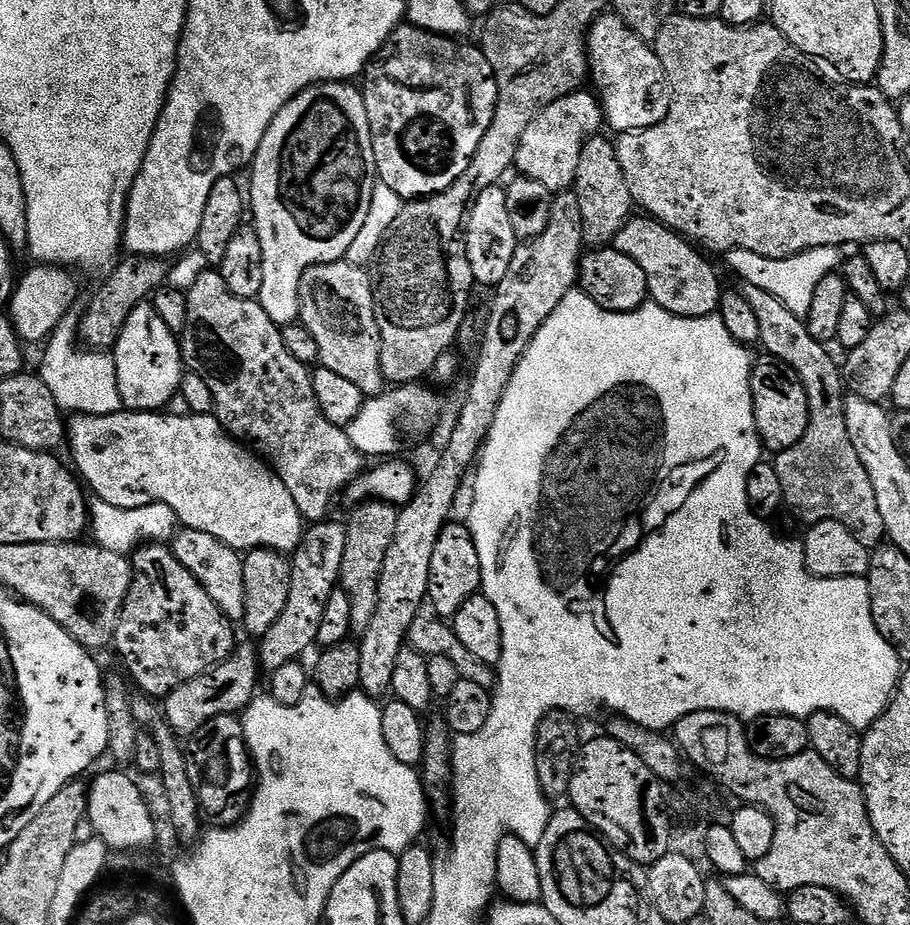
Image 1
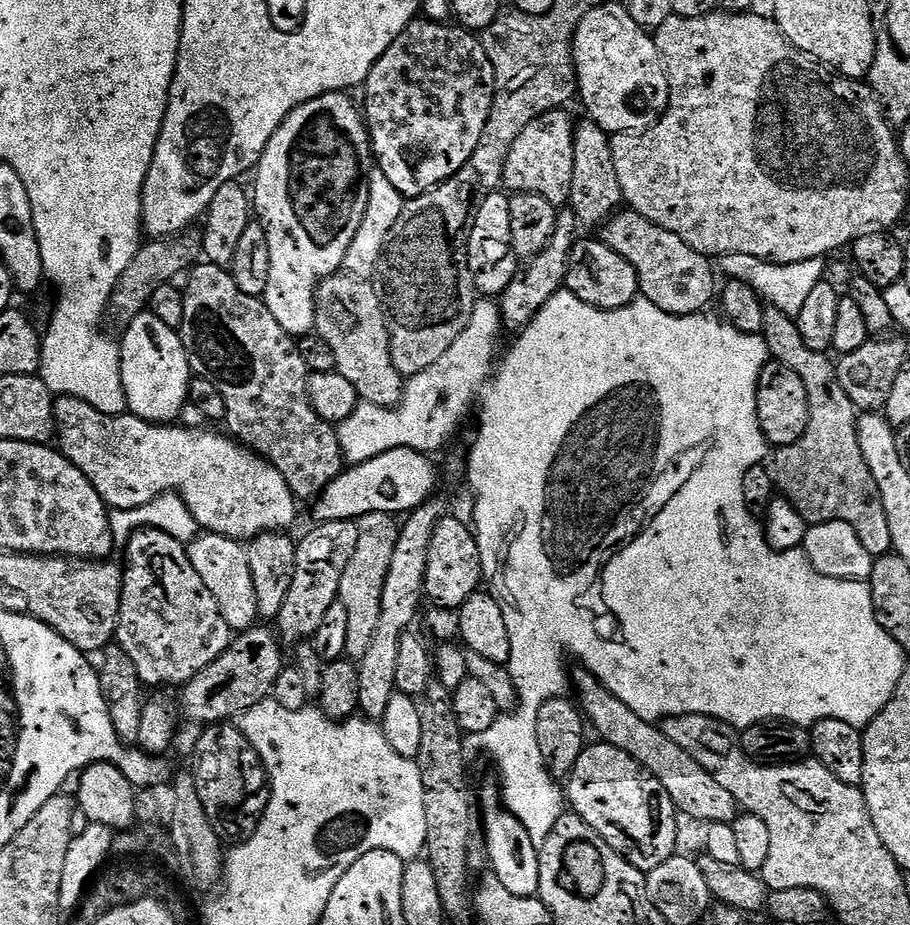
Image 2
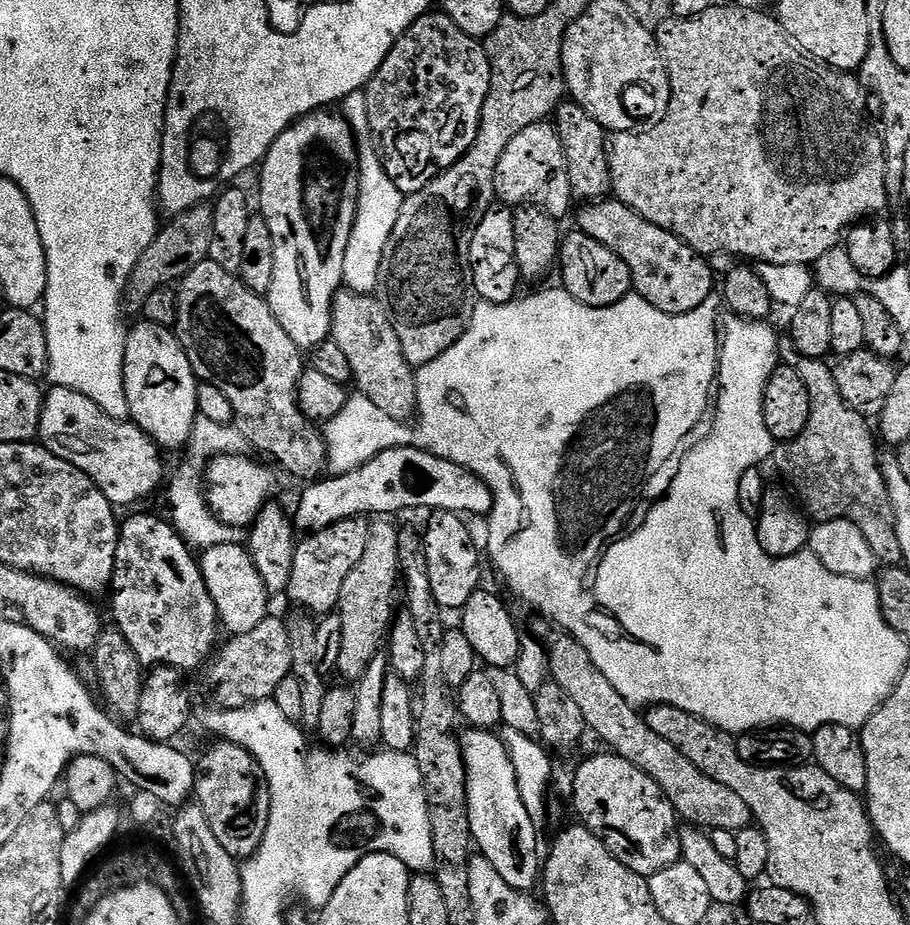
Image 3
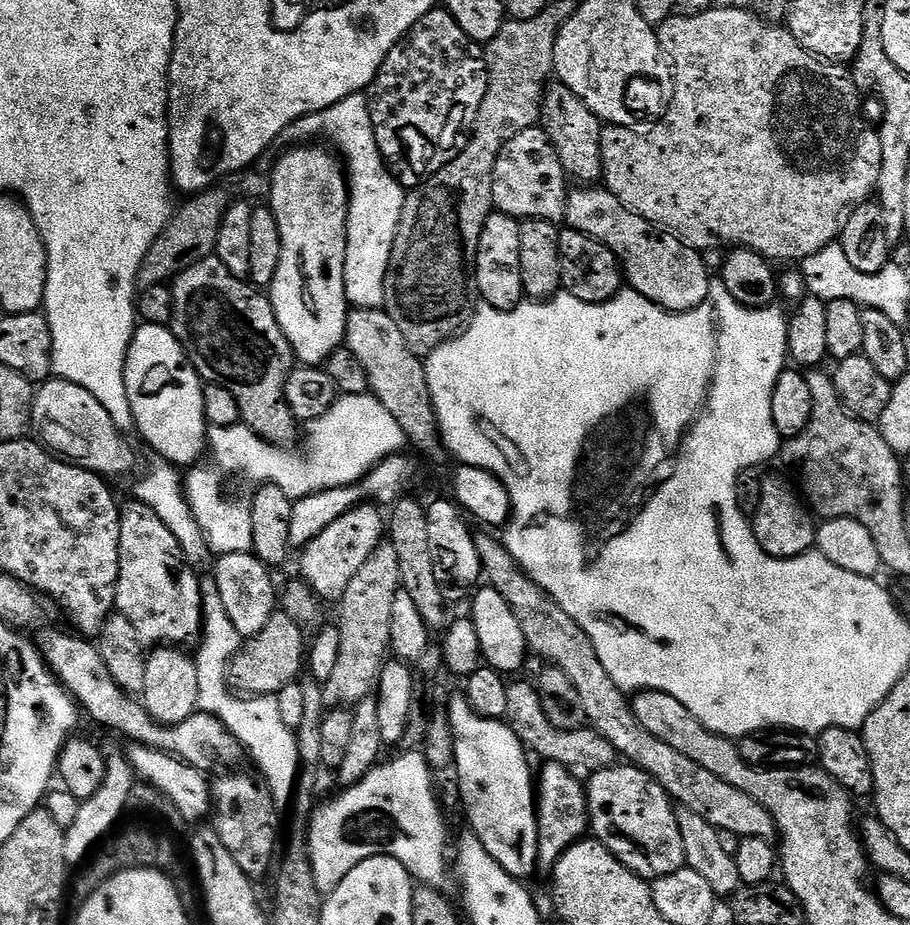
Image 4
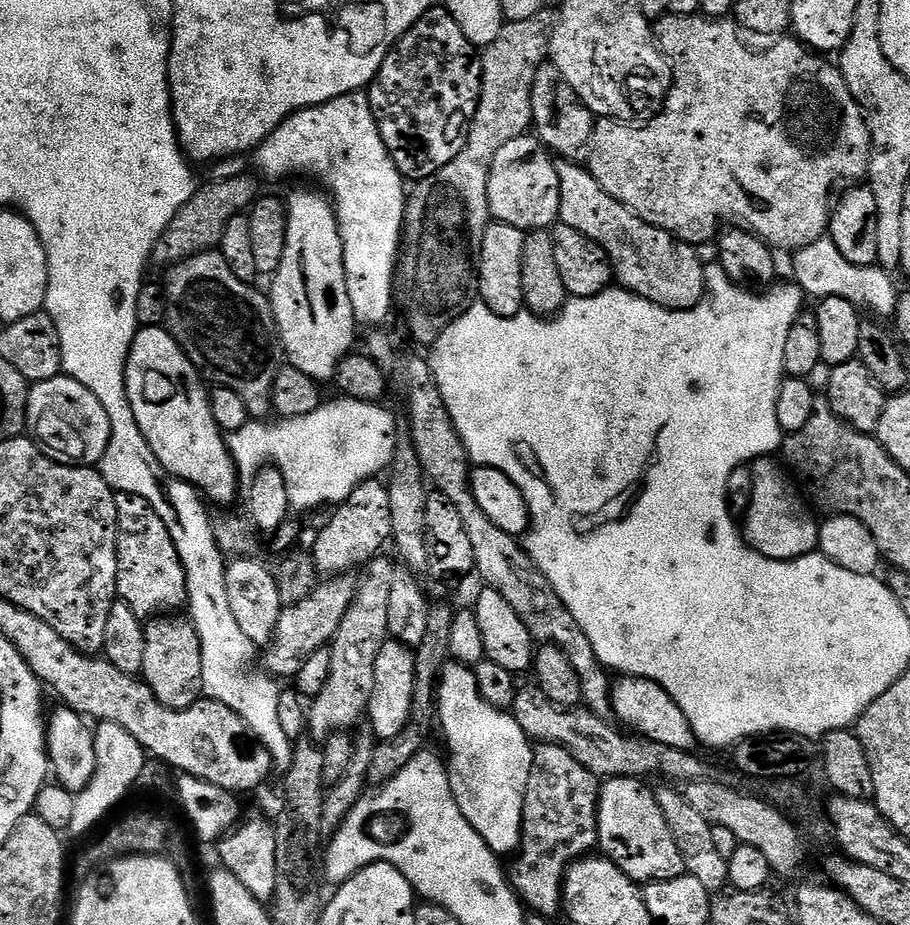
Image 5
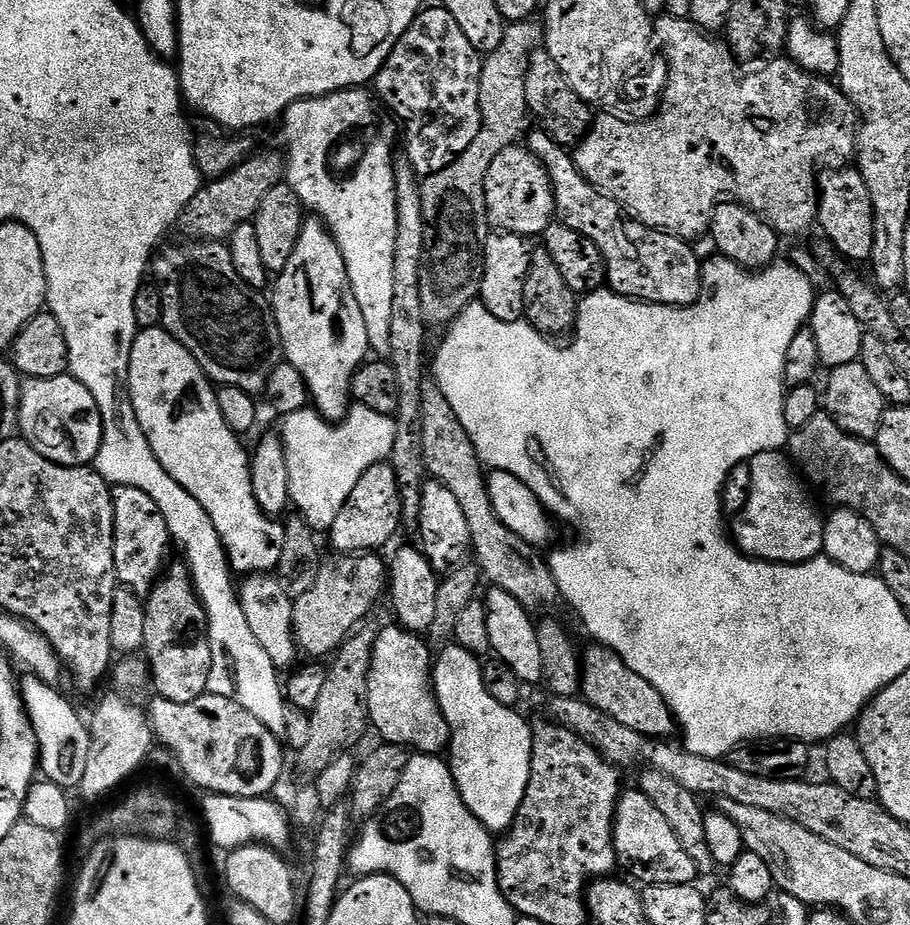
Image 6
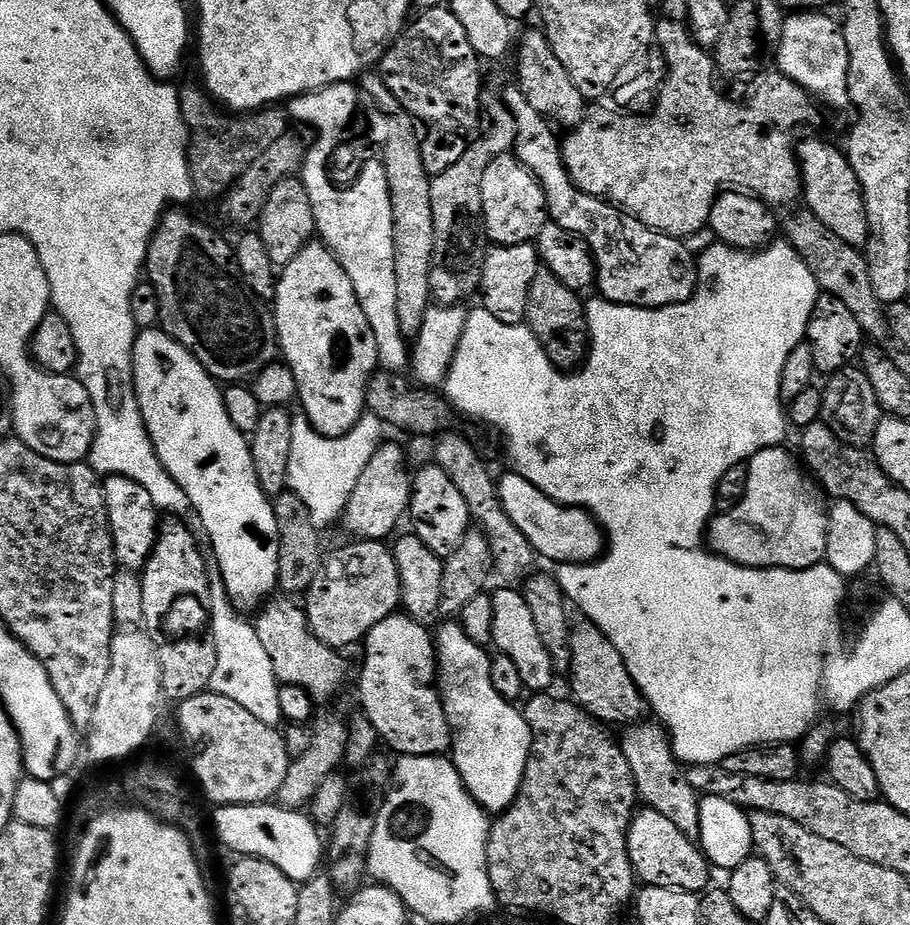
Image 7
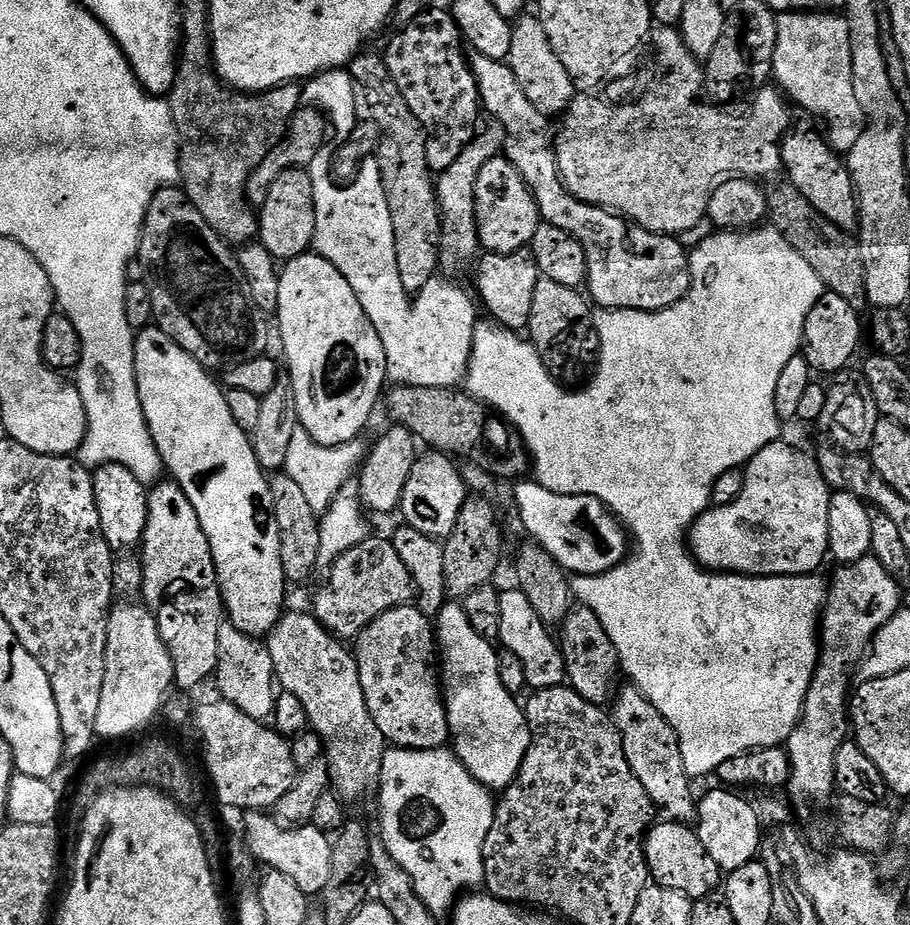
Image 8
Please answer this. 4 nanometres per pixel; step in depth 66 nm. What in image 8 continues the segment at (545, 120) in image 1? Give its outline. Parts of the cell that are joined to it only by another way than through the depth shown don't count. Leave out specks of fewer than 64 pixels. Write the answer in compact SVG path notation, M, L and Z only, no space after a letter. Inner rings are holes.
M503 155L496 156L478 174L476 187L476 221L480 246L485 253L510 254L523 252L534 238L534 230L541 224L540 211L526 186L522 174Z

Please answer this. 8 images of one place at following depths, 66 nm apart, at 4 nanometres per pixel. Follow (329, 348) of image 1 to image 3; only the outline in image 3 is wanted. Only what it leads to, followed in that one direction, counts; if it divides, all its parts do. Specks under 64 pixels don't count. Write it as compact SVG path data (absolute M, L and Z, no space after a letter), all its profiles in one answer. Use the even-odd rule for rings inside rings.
M337 292L332 299L330 339L346 354L359 395L370 398L382 414L395 420L408 422L416 416L416 374L402 354L398 334L394 334L394 326L379 298L363 292Z

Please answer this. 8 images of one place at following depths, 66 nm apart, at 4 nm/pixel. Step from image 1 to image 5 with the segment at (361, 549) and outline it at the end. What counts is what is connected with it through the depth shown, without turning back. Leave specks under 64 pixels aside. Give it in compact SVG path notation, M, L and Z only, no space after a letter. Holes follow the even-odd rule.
M377 558L367 565L368 578L359 583L355 602L352 603L346 618L342 620L342 626L332 639L330 645L332 653L330 678L326 678L326 686L322 686L322 690L314 697L308 708L308 732L313 741L324 742L329 736L343 733L345 730L352 730L352 727L360 719L363 721L367 717L368 707L372 701L374 686L376 685L375 666L382 646L388 643L390 639L388 634L388 627L390 626L390 588L394 586L394 578L398 571L397 565L394 566L390 561L384 559Z

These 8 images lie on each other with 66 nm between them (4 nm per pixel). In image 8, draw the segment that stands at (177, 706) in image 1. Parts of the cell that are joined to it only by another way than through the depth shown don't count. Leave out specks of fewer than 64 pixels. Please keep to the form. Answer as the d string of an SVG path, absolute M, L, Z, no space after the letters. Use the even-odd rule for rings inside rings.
M376 534L369 535L367 540L358 542L350 550L343 552L339 558L327 569L328 581L320 588L320 593L316 596L316 608L314 615L322 627L332 633L341 642L355 641L374 618L386 614L386 610L394 610L403 604L412 604L417 593L416 586L410 576L410 570L406 568L406 562L402 562L402 557L398 555L398 550L394 550L391 539L384 540Z

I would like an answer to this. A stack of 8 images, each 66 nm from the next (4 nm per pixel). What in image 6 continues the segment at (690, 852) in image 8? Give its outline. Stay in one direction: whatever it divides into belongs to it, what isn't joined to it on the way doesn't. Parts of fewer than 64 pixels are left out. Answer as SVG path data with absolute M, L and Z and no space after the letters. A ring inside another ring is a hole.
M625 791L621 795L616 807L616 826L612 829L612 841L616 847L619 867L625 868L633 876L633 881L641 880L641 885L682 886L697 883L698 869L694 858L690 858L690 854L682 850L682 842L678 842L678 834L670 830L670 822L666 822L666 817L661 812L654 810L650 798L646 798L642 791Z

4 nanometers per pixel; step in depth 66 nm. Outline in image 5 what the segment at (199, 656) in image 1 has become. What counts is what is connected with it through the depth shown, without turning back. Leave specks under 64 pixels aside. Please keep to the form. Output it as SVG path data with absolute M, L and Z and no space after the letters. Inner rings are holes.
M118 492L116 493L116 505L118 506L118 530L120 531L118 534L118 582L116 583L119 599L127 603L137 616L141 618L159 618L165 614L175 613L182 606L184 608L188 604L188 583L186 582L184 567L178 558L178 550L170 538L170 530L166 530L166 522L162 522L162 518L158 518L154 506L150 506L150 502L146 502L146 498L138 498L138 494Z

